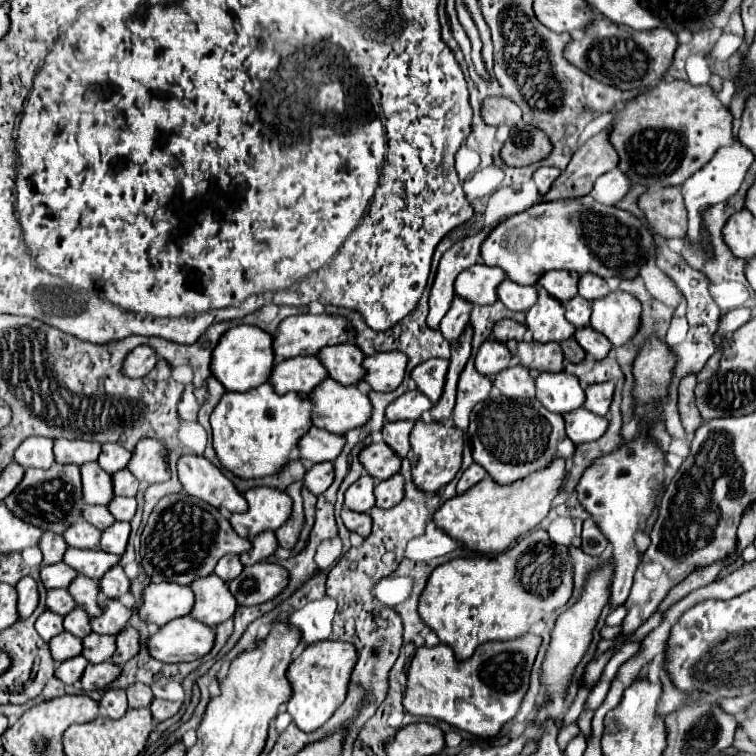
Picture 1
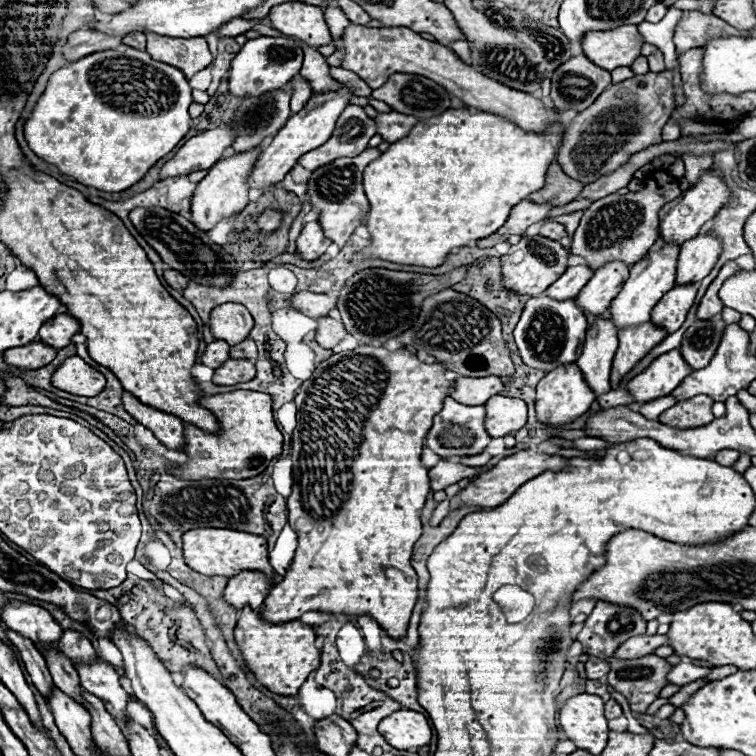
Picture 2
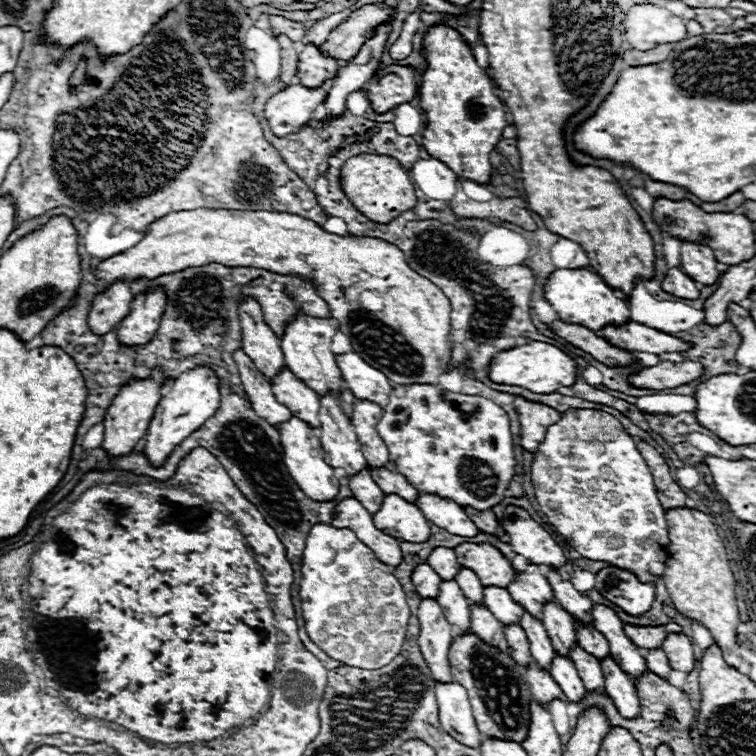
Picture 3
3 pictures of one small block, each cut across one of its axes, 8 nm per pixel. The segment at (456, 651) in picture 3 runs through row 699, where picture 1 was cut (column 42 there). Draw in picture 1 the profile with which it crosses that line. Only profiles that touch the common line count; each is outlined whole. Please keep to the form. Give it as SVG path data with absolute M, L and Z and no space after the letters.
M54 464L48 470L28 468L22 482L14 488L12 494L4 498L4 504L24 522L34 524L40 530L52 530L56 534L62 534L70 524L80 520L80 510L84 508L80 470L74 464Z

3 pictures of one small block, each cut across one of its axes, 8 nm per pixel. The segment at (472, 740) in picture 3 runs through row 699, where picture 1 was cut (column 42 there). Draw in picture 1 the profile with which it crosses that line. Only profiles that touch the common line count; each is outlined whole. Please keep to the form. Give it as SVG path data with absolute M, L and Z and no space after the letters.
M30 436L22 440L14 452L14 462L24 468L50 468L54 464L52 440L44 436Z

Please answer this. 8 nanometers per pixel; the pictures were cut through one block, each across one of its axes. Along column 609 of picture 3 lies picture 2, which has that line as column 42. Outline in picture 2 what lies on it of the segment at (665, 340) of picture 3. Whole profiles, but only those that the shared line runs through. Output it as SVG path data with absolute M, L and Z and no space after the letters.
M58 314L50 322L46 322L46 326L42 326L38 338L40 342L60 350L60 348L66 348L72 336L78 332L80 332L80 322L76 318L72 318L70 314Z

